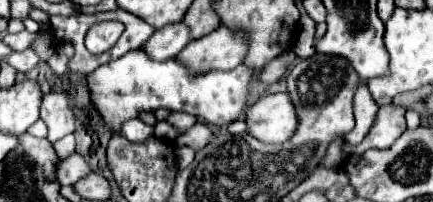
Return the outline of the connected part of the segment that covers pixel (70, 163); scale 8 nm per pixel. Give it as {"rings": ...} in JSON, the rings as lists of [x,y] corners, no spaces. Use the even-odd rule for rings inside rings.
{"rings":[[[72,153],[68,159],[64,159],[60,165],[58,165],[58,181],[62,185],[74,185],[78,179],[90,175],[92,169],[90,165],[86,163],[86,159],[78,153]]]}

